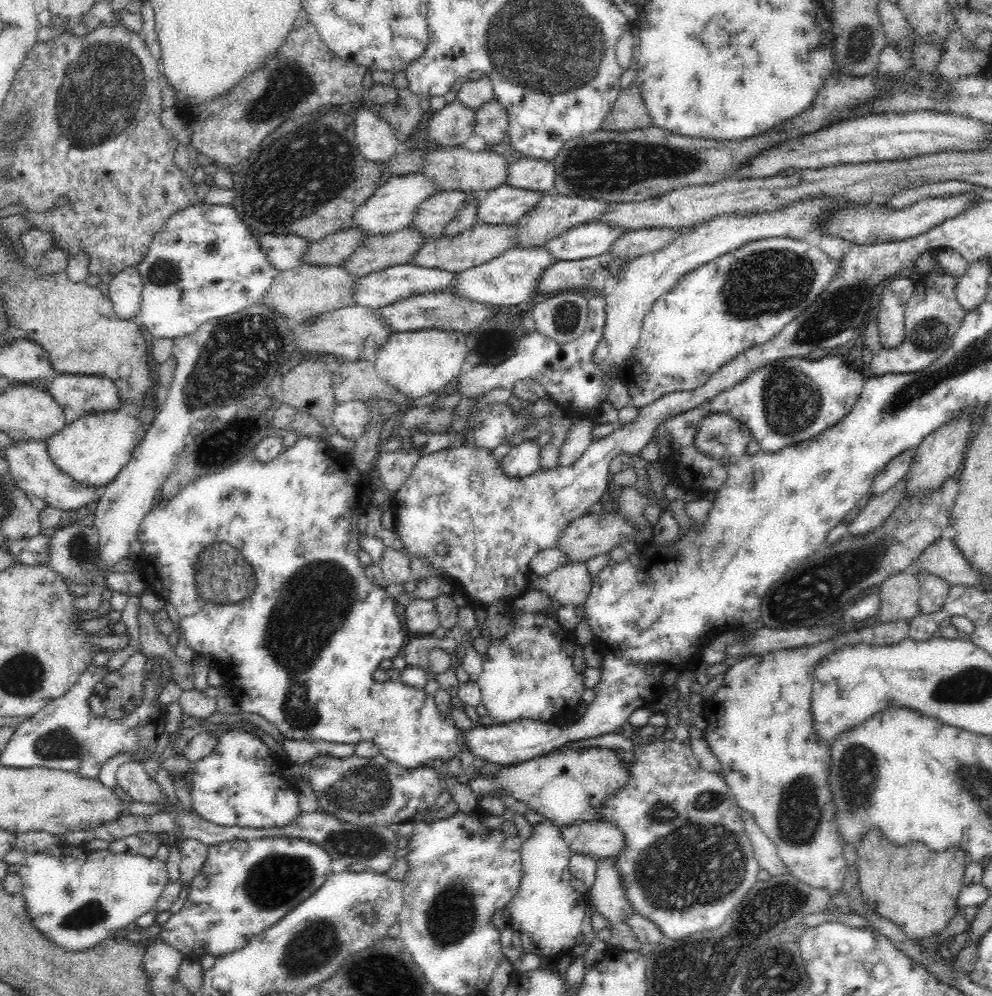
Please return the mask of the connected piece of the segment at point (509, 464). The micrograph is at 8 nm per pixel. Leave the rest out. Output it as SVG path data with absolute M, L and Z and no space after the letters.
M536 440L512 446L510 453L502 459L502 470L512 478L530 476L541 468L541 449Z

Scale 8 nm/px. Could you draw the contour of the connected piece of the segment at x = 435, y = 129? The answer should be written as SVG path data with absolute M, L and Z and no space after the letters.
M456 100L431 117L427 131L432 142L451 149L463 145L475 134L475 124L476 110Z

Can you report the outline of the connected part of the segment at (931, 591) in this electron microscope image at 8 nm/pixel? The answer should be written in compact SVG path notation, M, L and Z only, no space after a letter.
M920 571L917 575L919 582L919 610L922 613L937 613L944 608L949 584L938 576Z

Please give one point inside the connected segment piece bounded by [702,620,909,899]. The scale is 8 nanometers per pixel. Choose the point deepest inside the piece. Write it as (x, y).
(759, 726)

